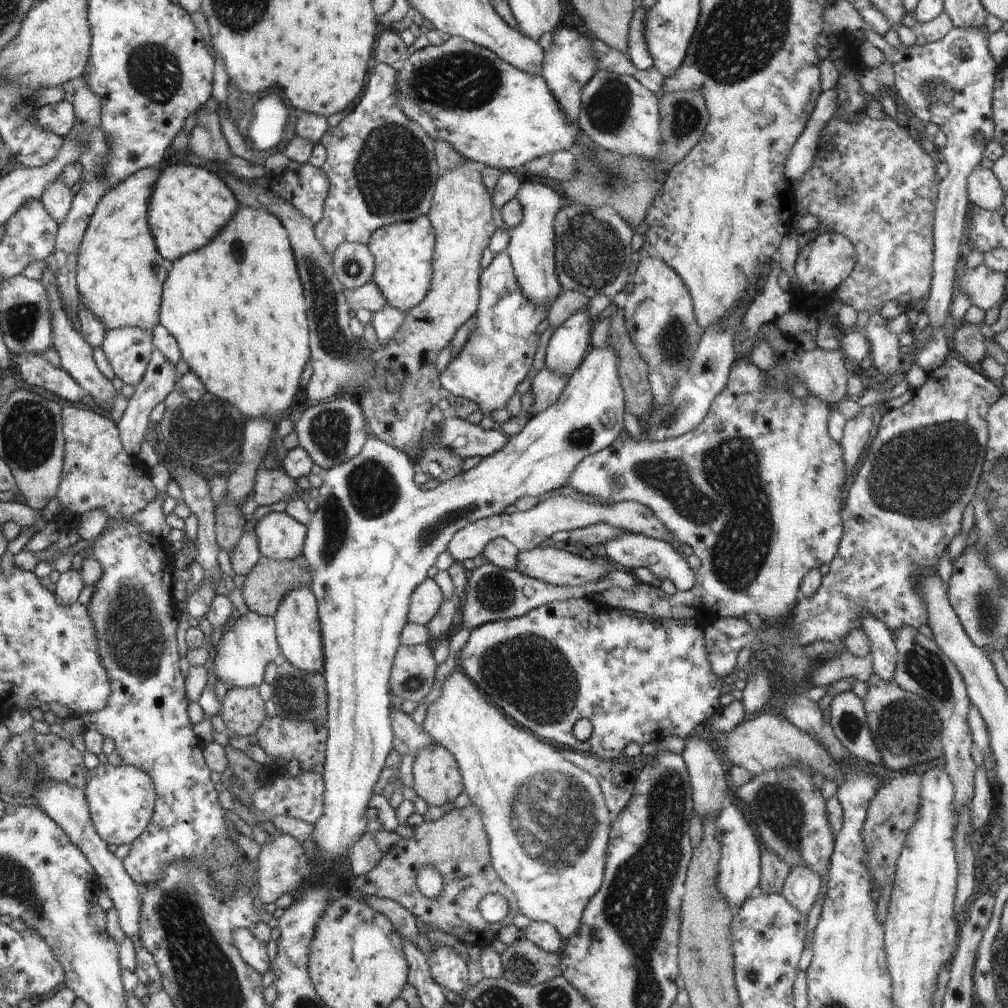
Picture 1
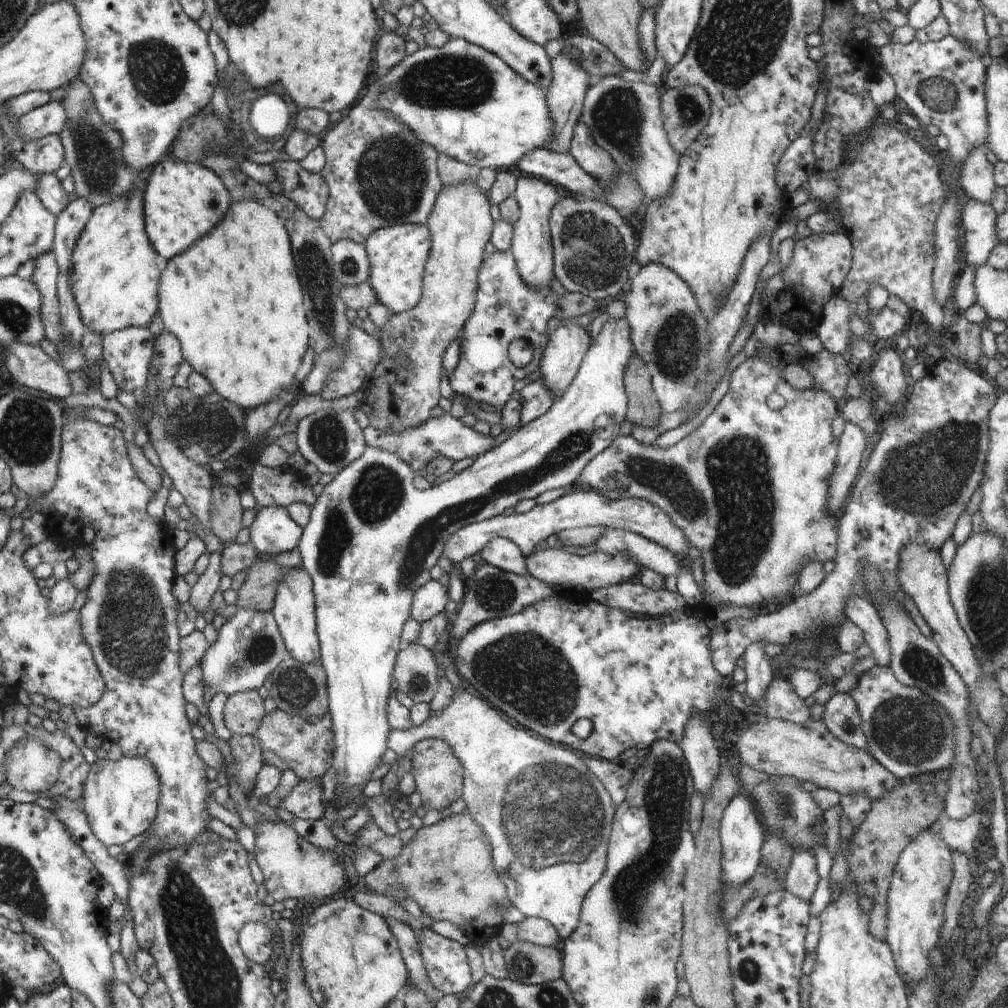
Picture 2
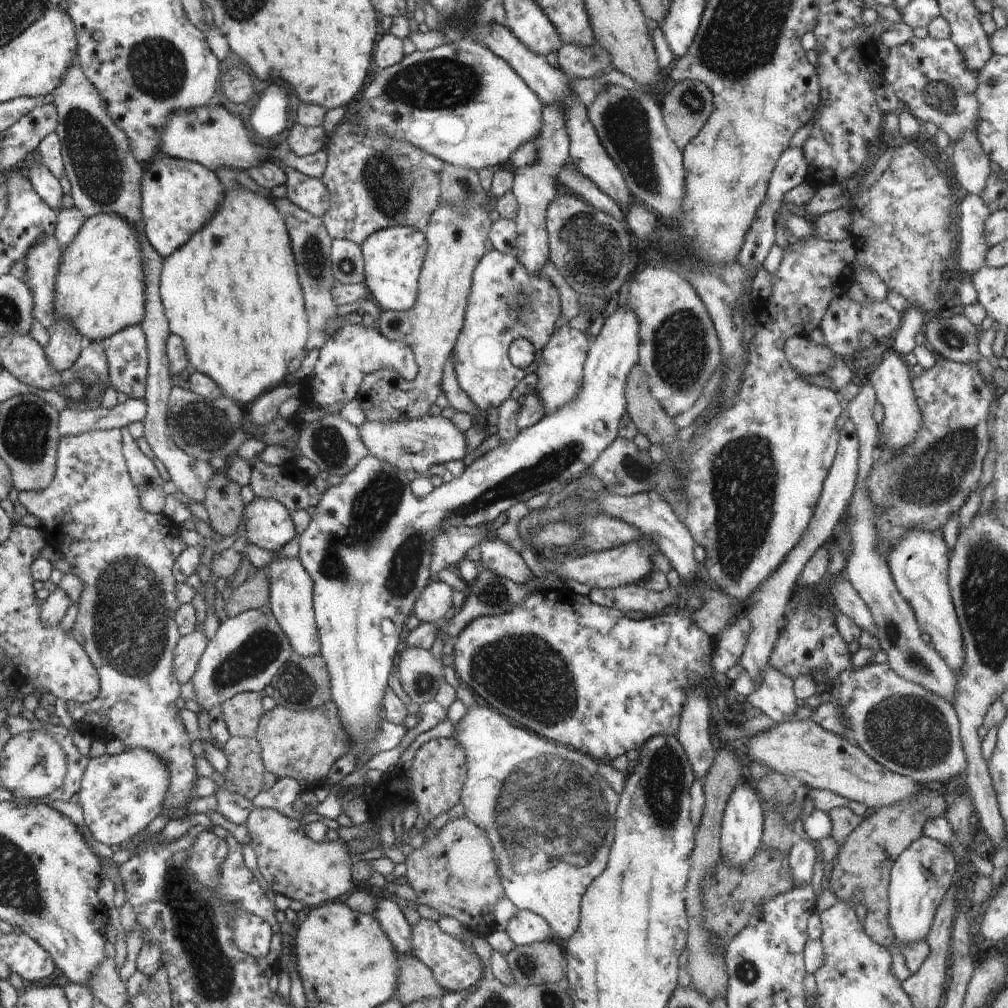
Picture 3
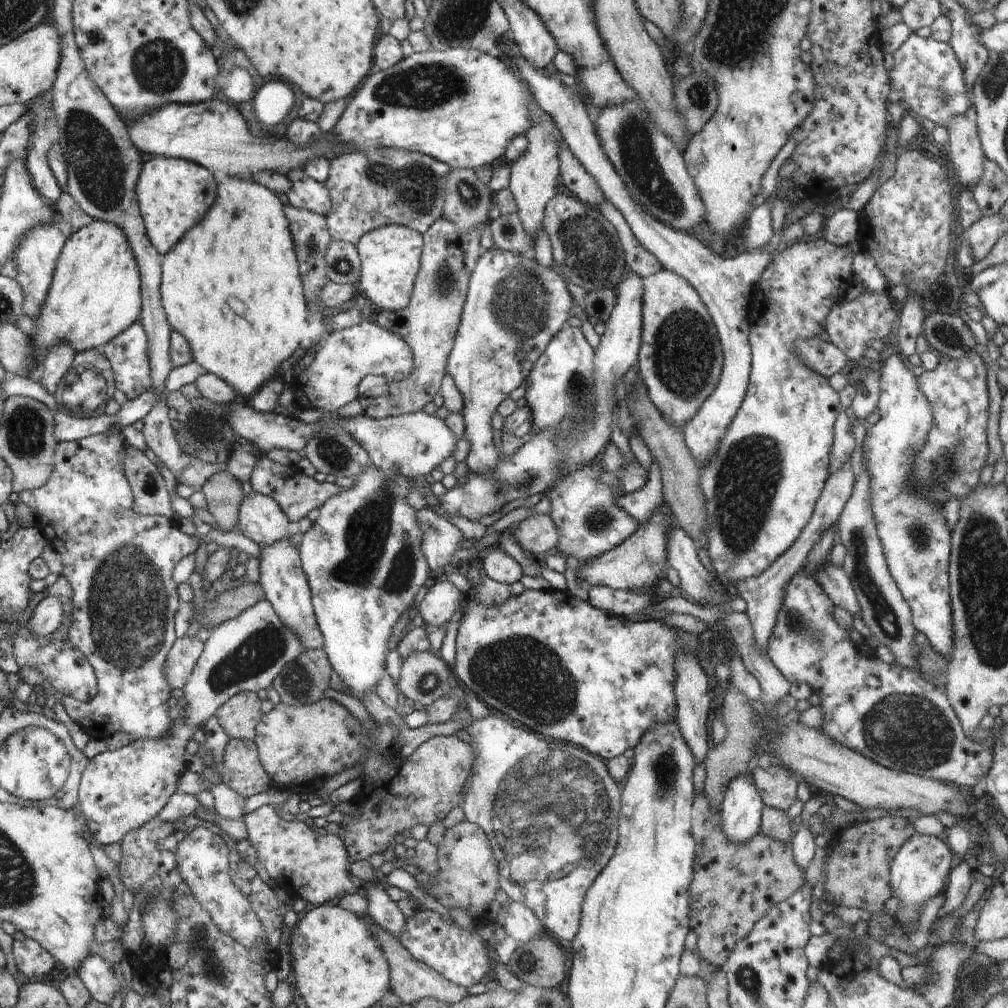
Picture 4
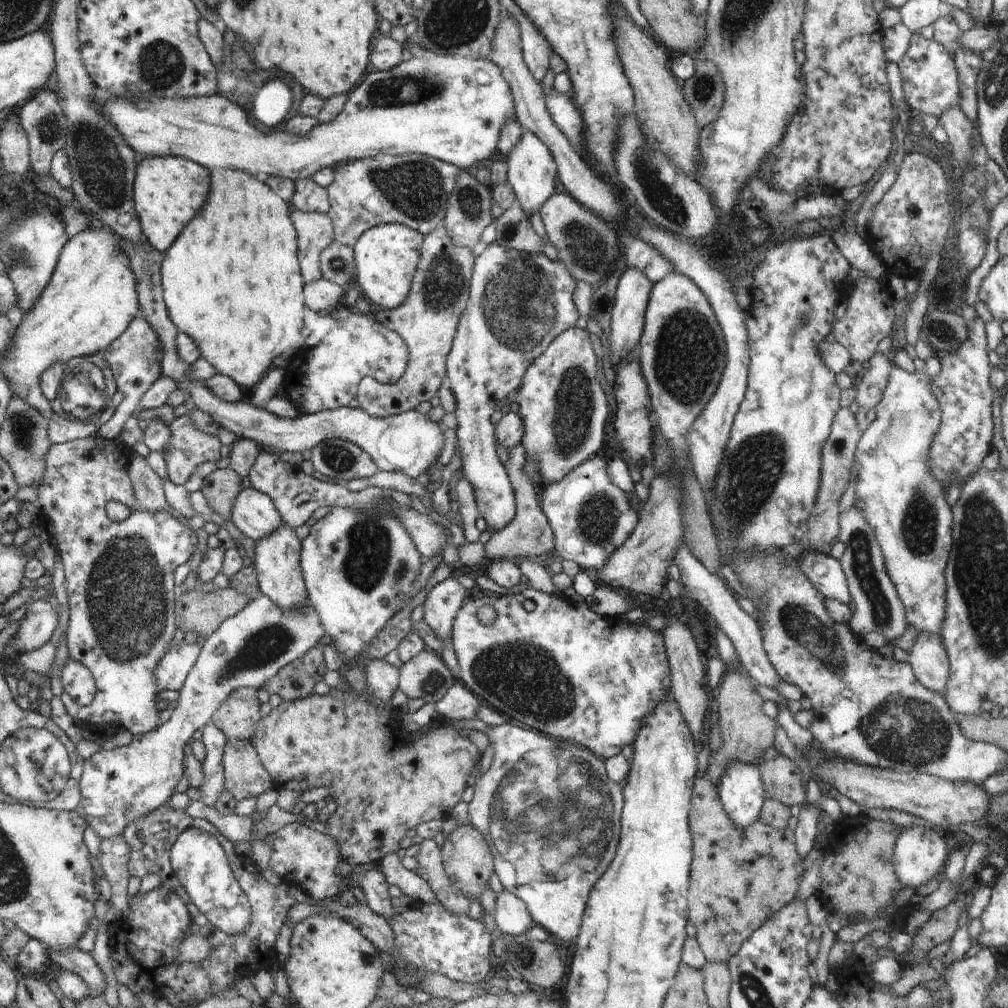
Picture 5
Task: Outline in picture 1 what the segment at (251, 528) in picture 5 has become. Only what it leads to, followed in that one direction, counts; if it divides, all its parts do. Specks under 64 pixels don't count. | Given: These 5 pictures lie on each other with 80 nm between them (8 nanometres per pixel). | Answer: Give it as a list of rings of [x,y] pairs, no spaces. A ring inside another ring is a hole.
[[[270,512],[257,523],[255,530],[261,557],[280,562],[302,557],[308,528],[285,512]]]

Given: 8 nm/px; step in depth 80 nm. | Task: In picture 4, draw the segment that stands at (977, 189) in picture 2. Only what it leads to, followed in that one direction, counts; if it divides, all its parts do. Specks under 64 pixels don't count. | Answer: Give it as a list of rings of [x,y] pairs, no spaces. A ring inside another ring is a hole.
[[[952,116],[946,126],[949,135],[947,153],[956,168],[961,184],[969,193],[984,174],[984,154],[976,125],[966,116]]]

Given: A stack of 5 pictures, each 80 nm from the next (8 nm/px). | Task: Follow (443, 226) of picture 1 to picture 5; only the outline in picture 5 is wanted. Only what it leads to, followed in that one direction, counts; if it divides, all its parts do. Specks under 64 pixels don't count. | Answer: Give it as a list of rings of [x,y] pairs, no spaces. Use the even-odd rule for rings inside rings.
[[[443,223],[423,236],[418,268],[408,298],[399,308],[378,310],[373,316],[376,322],[400,336],[408,348],[409,356],[406,372],[396,384],[380,384],[370,376],[360,382],[356,398],[369,416],[385,418],[414,411],[419,404],[438,395],[438,390],[446,381],[447,357],[452,349],[460,316],[468,302],[476,255],[477,251],[472,251],[472,248],[454,244]]]

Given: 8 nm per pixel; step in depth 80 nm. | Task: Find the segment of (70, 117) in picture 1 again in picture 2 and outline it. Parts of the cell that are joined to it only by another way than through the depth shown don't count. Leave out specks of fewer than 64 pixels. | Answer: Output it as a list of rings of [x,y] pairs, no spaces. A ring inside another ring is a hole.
[[[52,101],[18,119],[18,136],[30,142],[49,135],[60,135],[66,126],[66,120],[68,114],[64,102]]]

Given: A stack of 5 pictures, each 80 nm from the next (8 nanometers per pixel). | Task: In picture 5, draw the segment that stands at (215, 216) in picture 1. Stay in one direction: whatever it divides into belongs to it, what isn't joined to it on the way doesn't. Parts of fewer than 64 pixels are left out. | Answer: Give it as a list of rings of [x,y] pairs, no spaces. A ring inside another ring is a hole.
[[[167,155],[149,157],[138,164],[134,182],[134,205],[147,243],[164,254],[184,230],[184,226],[204,208],[210,192],[210,175],[204,166]]]

